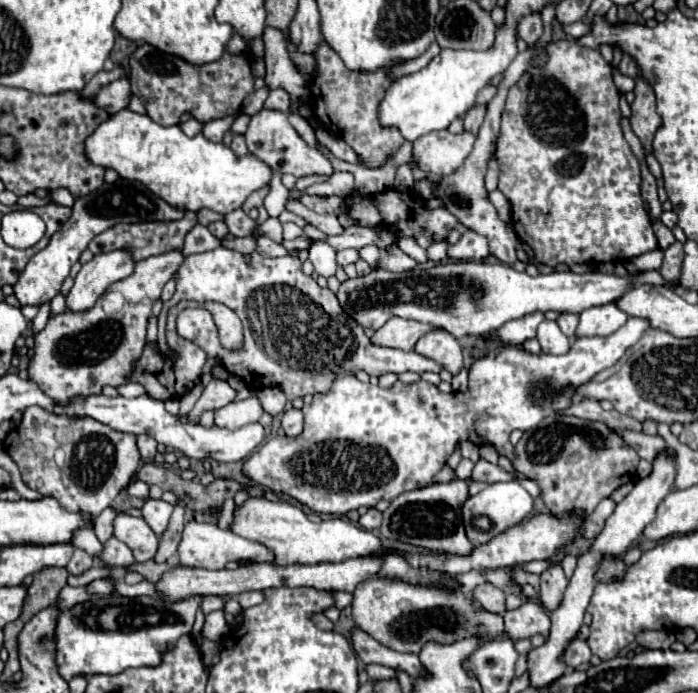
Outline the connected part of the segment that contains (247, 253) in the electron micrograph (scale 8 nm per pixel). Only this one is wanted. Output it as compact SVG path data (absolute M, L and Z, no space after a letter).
M234 238L234 240L226 242L226 248L244 254L244 260L250 260L250 256L252 256L252 252L256 248L256 242L252 238Z

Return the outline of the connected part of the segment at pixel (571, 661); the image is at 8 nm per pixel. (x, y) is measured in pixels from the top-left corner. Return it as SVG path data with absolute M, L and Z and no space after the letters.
M580 638L572 640L572 642L566 646L564 654L562 654L562 662L564 662L568 668L576 668L576 666L580 666L580 664L584 664L584 662L590 662L590 658L592 658L592 652L590 652L588 644L586 644L584 640L580 640Z

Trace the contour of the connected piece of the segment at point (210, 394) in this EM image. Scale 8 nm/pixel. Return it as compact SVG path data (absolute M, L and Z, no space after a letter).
M210 380L210 384L204 388L200 400L194 404L194 408L190 410L188 418L190 422L198 422L200 414L206 410L218 410L226 404L230 404L232 400L236 400L238 392L224 380Z

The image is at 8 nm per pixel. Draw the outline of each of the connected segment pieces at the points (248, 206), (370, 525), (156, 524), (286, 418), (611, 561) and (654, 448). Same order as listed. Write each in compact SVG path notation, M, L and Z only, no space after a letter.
M264 186L264 190L256 190L256 194L250 194L248 200L244 202L242 210L244 210L244 212L250 212L254 206L262 206L262 202L264 202L268 190L270 190L270 186Z
M370 508L364 516L360 516L358 524L366 530L376 530L380 526L380 522L382 522L382 512L376 510L376 508Z
M148 498L142 506L142 516L148 522L148 526L154 530L154 534L160 536L168 526L172 510L174 510L174 504L170 504L170 502Z
M296 408L286 410L284 416L282 416L282 428L284 428L284 432L288 436L298 436L302 432L302 428L304 428L304 416L302 416L302 412L296 410Z
M602 558L600 564L598 564L598 570L596 570L596 578L598 580L614 580L614 578L620 578L626 570L626 564L622 562L622 558Z
M626 430L620 436L622 436L622 440L624 440L626 446L632 446L638 452L638 456L644 458L644 460L648 460L648 462L652 462L658 456L658 452L666 446L660 436L646 436L644 432Z

